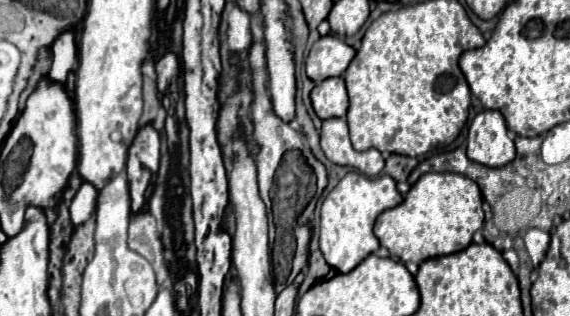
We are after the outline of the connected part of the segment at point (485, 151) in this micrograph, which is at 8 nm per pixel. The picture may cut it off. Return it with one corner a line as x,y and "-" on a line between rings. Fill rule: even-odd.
483,111
471,121
467,157
487,167
503,167
515,159
515,147
499,111

